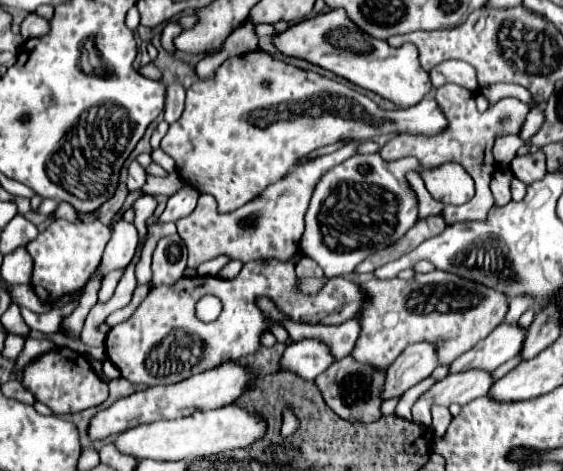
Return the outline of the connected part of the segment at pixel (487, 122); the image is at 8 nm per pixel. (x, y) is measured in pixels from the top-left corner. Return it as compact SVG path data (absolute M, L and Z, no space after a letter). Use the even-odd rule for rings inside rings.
M455 85L439 87L435 91L435 99L437 99L439 107L443 107L443 113L447 115L447 119L451 119L449 131L447 133L443 131L443 137L435 135L433 139L419 137L419 135L395 135L387 145L383 145L383 149L379 151L379 155L385 161L397 161L401 157L417 157L421 161L421 165L427 167L427 169L439 167L439 165L449 163L449 161L455 159L455 163L461 163L467 169L467 173L473 177L475 187L477 187L475 197L471 201L467 201L465 205L459 205L459 207L455 207L455 205L441 205L441 203L437 203L429 195L429 191L425 189L423 181L415 179L415 173L407 173L409 187L413 189L413 193L417 197L419 219L425 219L425 217L431 217L431 215L441 215L447 225L469 223L469 221L487 221L487 215L489 215L491 207L495 205L491 189L489 189L489 183L491 183L491 179L493 179L493 175L497 171L497 163L495 163L495 159L491 155L493 143L501 135L518 135L520 133L525 118L529 113L529 105L511 97L509 101L499 99L494 106L489 107L483 113L479 113L477 107L475 107L475 95L473 95L473 91L467 91L467 89L455 87ZM475 211L477 211L479 217L477 219L467 219L467 217L475 215Z

